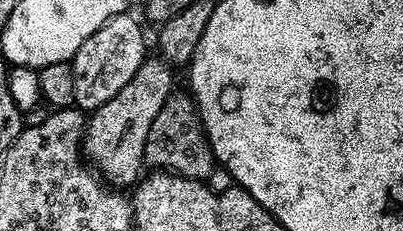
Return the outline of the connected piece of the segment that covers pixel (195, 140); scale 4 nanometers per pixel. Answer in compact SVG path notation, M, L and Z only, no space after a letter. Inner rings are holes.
M172 94L168 102L152 118L152 130L148 130L148 138L144 142L143 161L154 170L165 170L185 180L205 181L216 166L210 143L206 141L206 133L202 130L201 121L196 113L196 106L189 95Z

